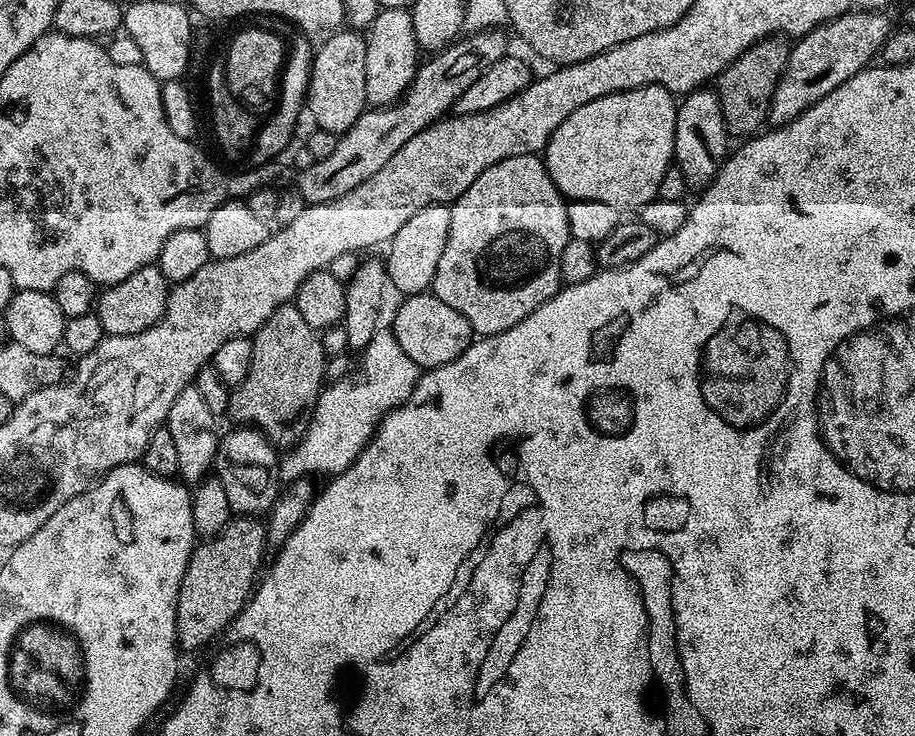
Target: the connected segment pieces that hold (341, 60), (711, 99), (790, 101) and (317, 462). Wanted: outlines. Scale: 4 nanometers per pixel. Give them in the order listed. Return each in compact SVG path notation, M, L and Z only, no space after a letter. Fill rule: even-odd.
M336 30L312 58L312 75L308 77L306 107L312 115L312 124L319 131L343 134L358 122L365 112L366 98L366 39L356 30Z
M711 87L698 88L679 101L674 130L674 164L685 175L688 186L703 190L712 183L730 155L728 140L730 141L730 133L724 125L720 98Z
M853 10L834 20L826 20L799 37L789 47L788 61L778 78L778 86L774 86L768 124L789 124L807 108L814 106L814 102L826 98L830 90L842 86L842 82L869 67L877 59L880 47L892 29L892 22L887 16L887 13L880 10Z
M377 330L365 346L362 359L360 369L357 367L351 377L352 384L329 384L321 391L303 440L283 453L280 461L281 481L308 478L313 475L311 472L331 478L338 472L346 471L372 441L381 420L408 401L416 381L422 375L422 370L410 362L406 350L402 350L398 338L390 330Z

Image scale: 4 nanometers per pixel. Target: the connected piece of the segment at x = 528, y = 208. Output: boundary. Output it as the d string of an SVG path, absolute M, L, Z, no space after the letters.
M539 155L502 158L502 162L494 162L494 166L482 170L482 174L478 174L478 178L474 178L474 182L470 182L468 189L459 198L452 201L450 207L452 210L450 234L446 234L446 247L442 250L442 259L438 262L438 270L434 270L434 282L430 291L432 295L442 298L442 302L446 302L446 306L462 313L466 322L470 322L473 333L477 337L493 336L502 330L510 330L510 326L518 326L518 322L522 322L522 318L534 314L534 310L538 310L538 306L542 306L542 302L554 298L554 294L560 291L562 287L560 259L562 250L566 250L566 242L570 238L568 204L564 193L558 190L558 186L550 178L548 167L544 165L543 159Z

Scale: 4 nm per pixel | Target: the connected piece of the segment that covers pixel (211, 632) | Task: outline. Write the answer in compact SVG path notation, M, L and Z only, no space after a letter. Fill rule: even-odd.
M232 518L217 536L201 539L192 549L176 599L176 642L181 649L210 643L212 636L221 635L235 620L258 583L267 544L268 529L263 519Z

